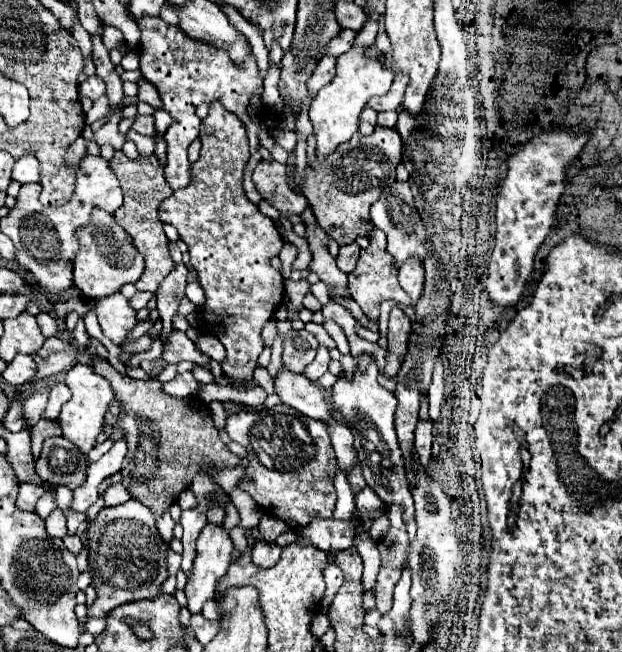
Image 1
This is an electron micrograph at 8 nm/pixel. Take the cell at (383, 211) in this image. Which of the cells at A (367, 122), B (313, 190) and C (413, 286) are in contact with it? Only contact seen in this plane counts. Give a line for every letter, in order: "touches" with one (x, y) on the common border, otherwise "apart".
A: apart
B: touches (375, 201)
C: touches (408, 259)

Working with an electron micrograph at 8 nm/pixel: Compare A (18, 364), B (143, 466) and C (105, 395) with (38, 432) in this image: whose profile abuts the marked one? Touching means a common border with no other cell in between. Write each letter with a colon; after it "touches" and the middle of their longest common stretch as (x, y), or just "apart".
A: apart
B: apart
C: touches (59, 427)

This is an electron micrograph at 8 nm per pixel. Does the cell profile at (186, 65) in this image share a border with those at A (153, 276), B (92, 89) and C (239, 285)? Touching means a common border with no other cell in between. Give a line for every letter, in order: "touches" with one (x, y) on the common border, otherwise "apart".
A: touches (166, 179)
B: apart
C: touches (248, 146)

